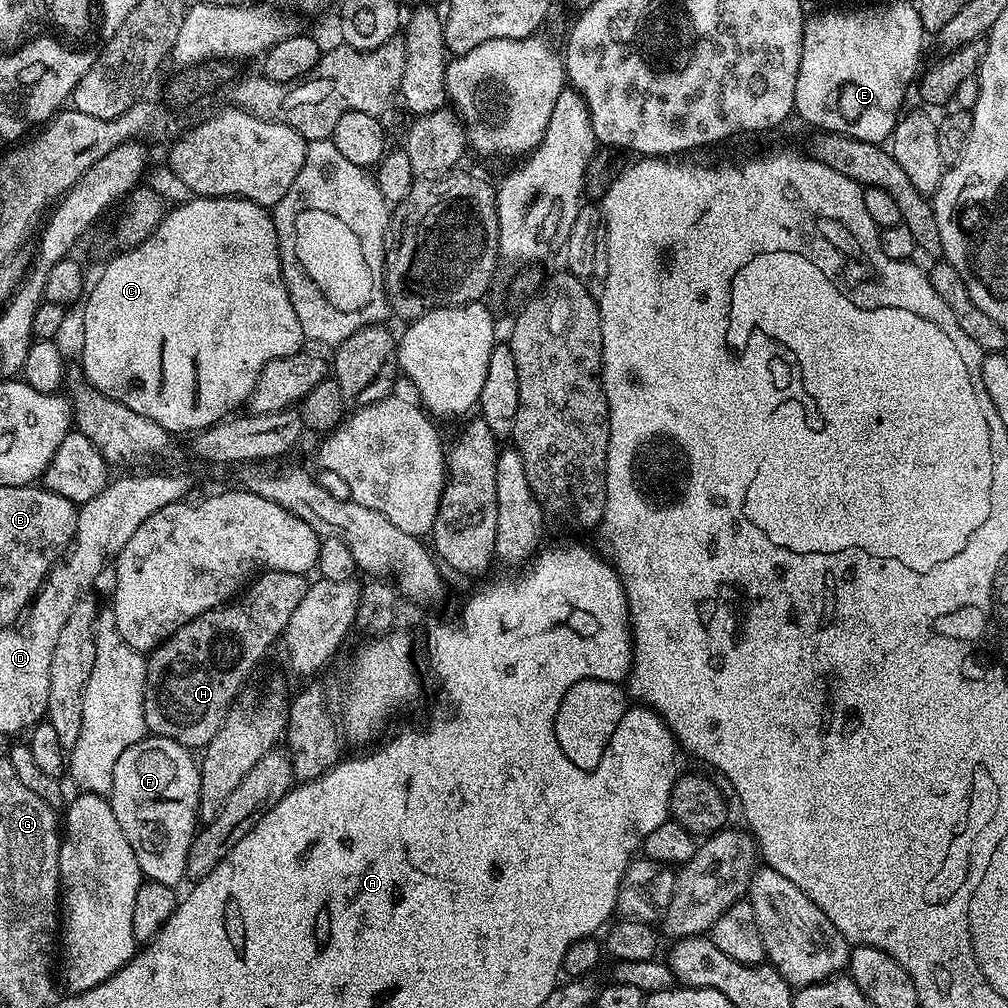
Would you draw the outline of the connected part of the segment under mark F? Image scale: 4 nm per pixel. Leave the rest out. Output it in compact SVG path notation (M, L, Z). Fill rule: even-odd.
M145 735L144 739L134 742L130 750L122 753L122 758L118 758L118 763L114 765L114 786L110 793L110 803L114 810L114 818L118 818L118 826L122 826L122 834L126 834L126 842L130 842L130 850L134 850L134 858L138 858L140 874L144 880L153 880L173 886L179 885L179 880L185 879L186 858L192 845L192 837L198 831L198 794L200 793L200 766L197 757L189 749L182 747L174 738L165 736Z

